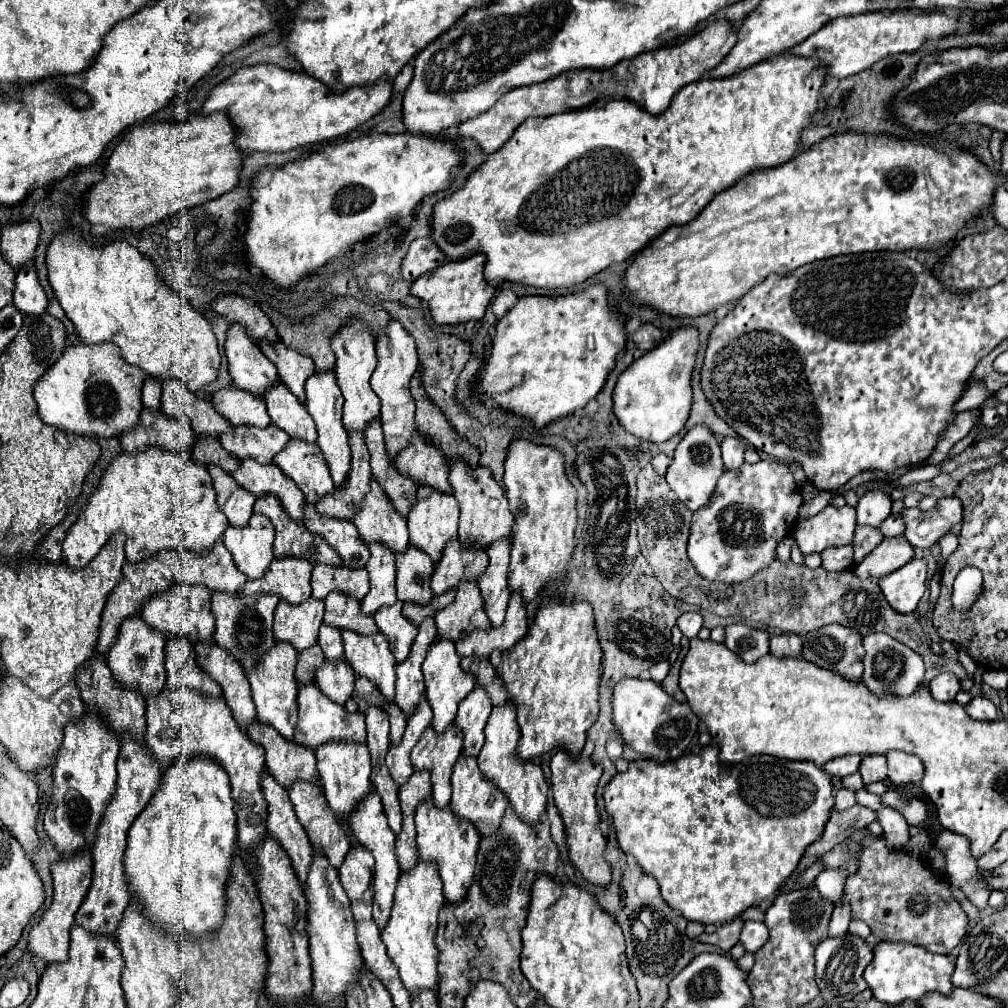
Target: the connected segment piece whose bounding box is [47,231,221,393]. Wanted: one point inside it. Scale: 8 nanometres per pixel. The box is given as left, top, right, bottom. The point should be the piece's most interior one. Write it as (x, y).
(112, 294)

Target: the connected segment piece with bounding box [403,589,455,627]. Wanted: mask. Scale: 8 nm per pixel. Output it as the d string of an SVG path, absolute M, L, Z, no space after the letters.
M455 589L443 593L441 597L433 597L429 605L415 605L415 603L403 603L403 615L415 625L419 627L419 623L427 617L435 617L443 607L449 607L455 599Z

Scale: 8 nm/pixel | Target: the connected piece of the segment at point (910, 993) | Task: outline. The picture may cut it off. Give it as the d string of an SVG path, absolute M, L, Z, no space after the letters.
M881 941L873 949L873 961L865 969L865 981L873 991L873 997L883 1003L899 1005L905 999L913 999L919 1003L919 999L923 999L923 995L929 995L929 993L951 995L953 965L955 963L947 955L931 953L925 947L917 947L911 943Z

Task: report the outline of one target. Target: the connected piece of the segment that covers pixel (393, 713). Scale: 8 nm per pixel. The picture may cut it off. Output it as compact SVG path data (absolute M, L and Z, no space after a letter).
M383 699L383 703L387 707L385 711L387 711L389 721L391 721L391 743L393 745L399 745L399 739L401 739L401 735L405 731L405 717L403 717L401 709L395 703L387 703L385 699Z

